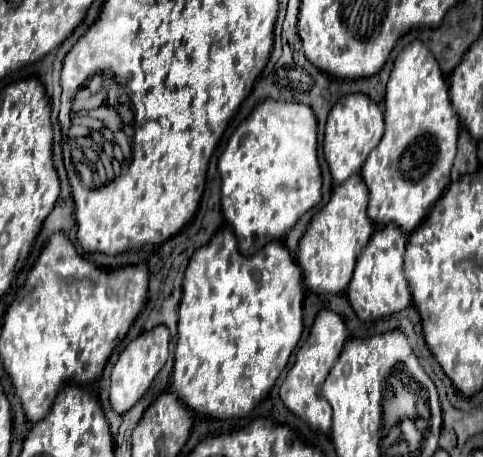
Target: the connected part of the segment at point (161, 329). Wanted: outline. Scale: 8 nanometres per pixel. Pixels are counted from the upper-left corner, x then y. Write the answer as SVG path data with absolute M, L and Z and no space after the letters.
M158 325L152 331L140 333L134 341L126 345L126 349L120 353L114 371L112 371L112 385L110 385L110 405L116 413L124 413L130 407L134 407L142 395L148 391L160 369L168 361L168 327Z

